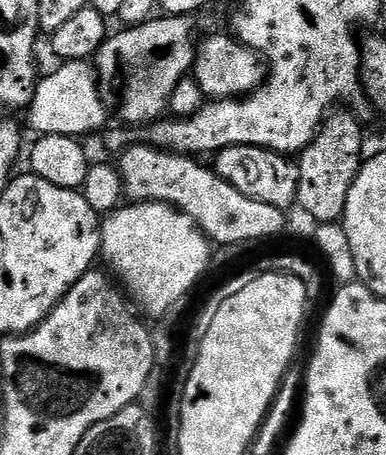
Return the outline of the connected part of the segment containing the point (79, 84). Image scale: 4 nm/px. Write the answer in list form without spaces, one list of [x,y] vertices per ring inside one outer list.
[[[88,62],[61,63],[58,68],[46,78],[39,79],[26,111],[28,124],[40,136],[54,134],[84,138],[86,134],[98,131],[108,117],[107,107],[100,98],[95,69]]]

